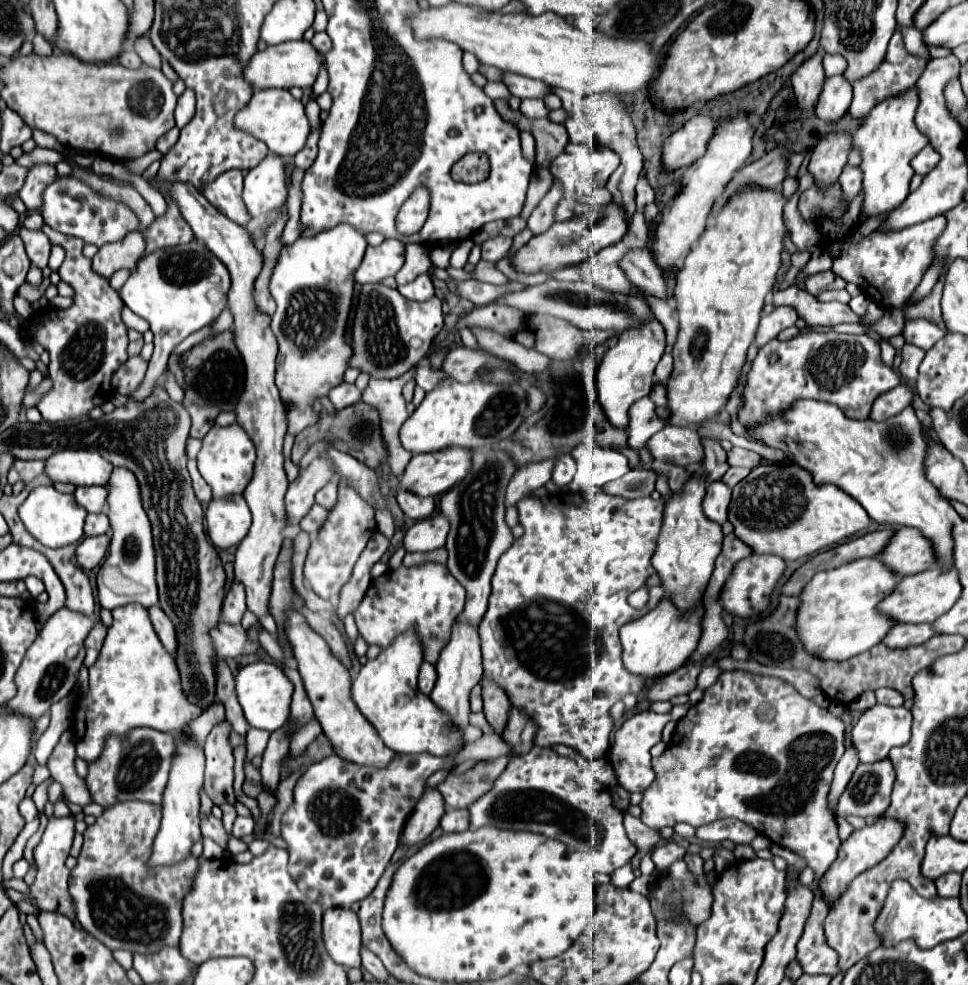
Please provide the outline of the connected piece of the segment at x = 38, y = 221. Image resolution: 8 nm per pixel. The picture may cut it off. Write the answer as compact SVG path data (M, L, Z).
M30 211L30 213L26 215L26 219L24 219L22 225L24 225L26 229L30 229L30 231L40 231L42 225L44 225L44 221L42 221L42 215L40 215L38 211Z

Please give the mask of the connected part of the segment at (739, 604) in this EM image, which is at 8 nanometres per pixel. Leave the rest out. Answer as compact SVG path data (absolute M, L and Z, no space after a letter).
M750 555L746 559L742 559L732 575L728 577L724 589L722 589L722 603L724 603L724 609L732 615L738 615L738 617L744 617L744 619L750 619L750 617L756 617L760 615L762 611L766 611L768 603L770 603L770 595L778 583L778 579L782 577L786 569L786 563L782 557L776 557L776 555Z

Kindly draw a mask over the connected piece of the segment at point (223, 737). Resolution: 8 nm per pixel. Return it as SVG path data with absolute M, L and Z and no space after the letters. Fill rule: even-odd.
M220 721L214 725L210 735L206 737L206 779L204 791L215 805L220 806L220 795L228 803L236 803L234 795L234 755L230 745L232 725L230 721Z

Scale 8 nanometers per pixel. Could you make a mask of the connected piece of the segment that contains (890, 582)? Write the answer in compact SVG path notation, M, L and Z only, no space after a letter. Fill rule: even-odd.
M864 557L830 571L816 573L798 595L796 633L806 653L818 659L844 661L878 645L892 627L888 617L876 613L876 605L896 587L896 577L874 557Z

